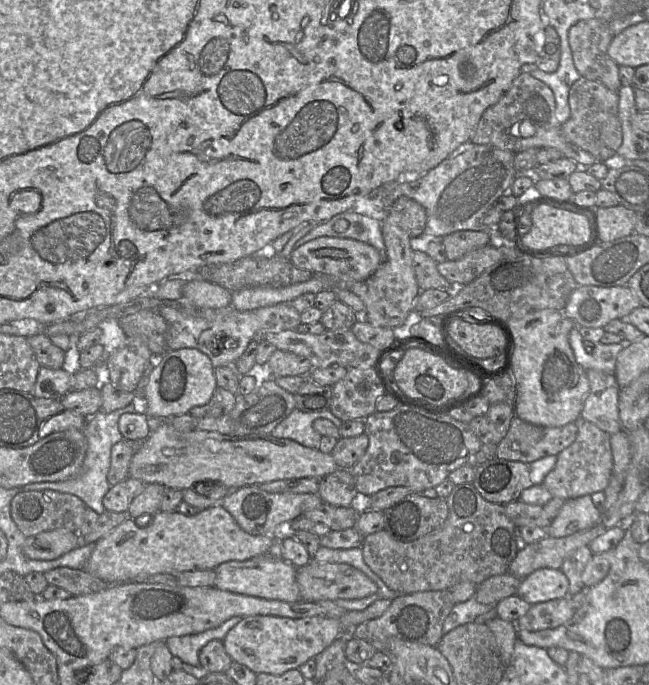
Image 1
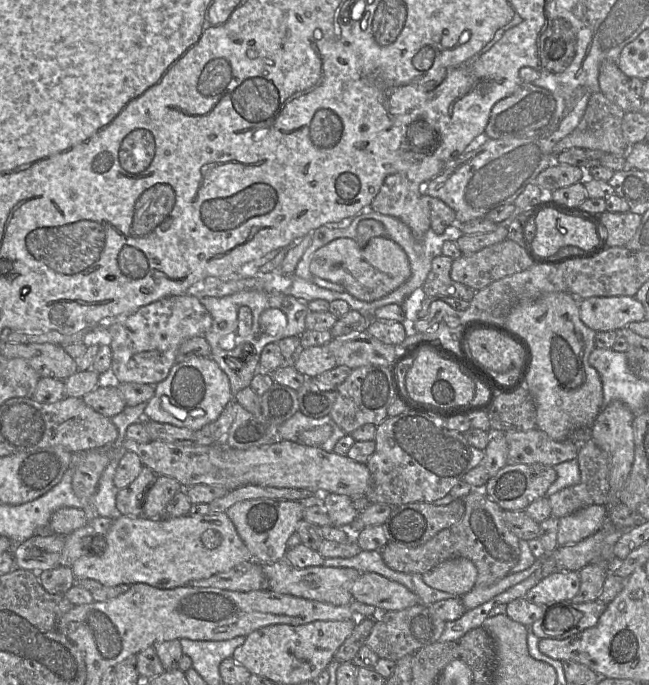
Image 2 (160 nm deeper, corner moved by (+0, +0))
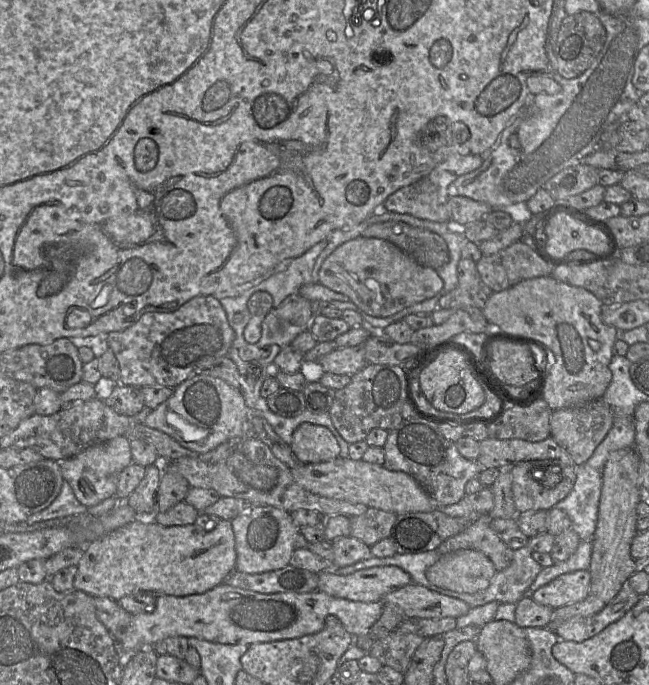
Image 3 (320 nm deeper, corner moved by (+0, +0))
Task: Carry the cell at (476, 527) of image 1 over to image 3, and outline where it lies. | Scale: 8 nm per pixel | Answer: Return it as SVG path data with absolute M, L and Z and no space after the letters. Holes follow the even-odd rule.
M488 513L479 515L462 532L442 542L436 550L442 556L463 549L481 551L493 562L497 572L504 570L511 564L514 550L492 530L492 520Z

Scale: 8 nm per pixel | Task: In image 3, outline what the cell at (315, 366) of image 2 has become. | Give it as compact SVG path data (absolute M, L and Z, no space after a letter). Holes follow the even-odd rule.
M363 345L337 348L319 360L323 371L336 375L354 375L368 363Z

